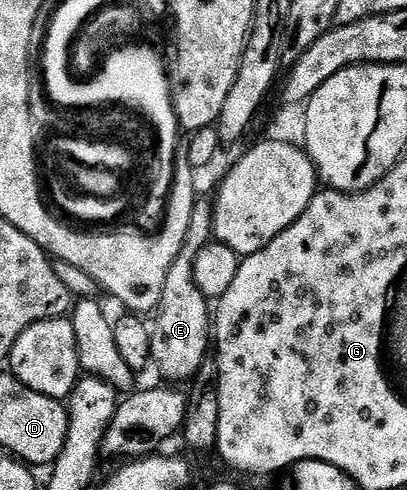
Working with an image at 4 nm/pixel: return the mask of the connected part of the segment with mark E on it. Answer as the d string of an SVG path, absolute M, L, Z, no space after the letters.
M197 200L194 215L190 215L190 231L186 231L186 243L178 253L178 259L174 259L170 275L166 275L166 287L162 287L159 312L155 314L156 325L154 321L152 329L152 359L155 368L160 368L161 375L168 383L187 382L195 377L198 367L202 367L210 353L210 301L202 295L202 291L198 291L198 283L194 279L194 259L198 259L198 251L202 251L202 247L213 240L213 212L211 200Z

